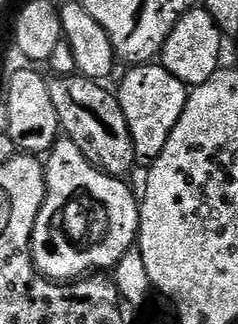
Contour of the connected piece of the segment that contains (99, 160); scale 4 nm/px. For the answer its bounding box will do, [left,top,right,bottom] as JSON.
[49,75,138,178]

